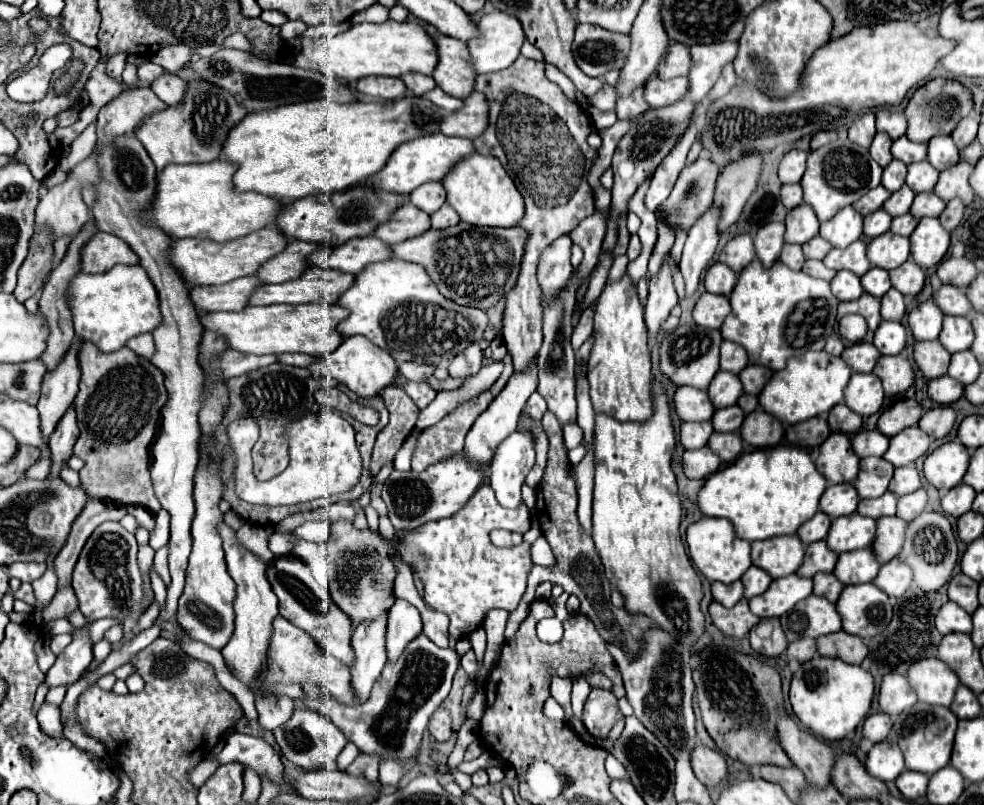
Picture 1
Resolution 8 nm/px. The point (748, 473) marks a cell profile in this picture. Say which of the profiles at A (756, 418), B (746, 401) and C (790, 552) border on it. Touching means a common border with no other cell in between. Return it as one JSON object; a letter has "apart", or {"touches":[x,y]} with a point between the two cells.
{"A":{"touches":[770,447]},"B":"apart","C":{"touches":[773,535]}}

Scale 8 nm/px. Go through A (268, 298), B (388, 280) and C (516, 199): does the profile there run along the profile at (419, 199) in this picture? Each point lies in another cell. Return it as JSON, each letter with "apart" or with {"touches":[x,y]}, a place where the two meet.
{"A":"apart","B":"apart","C":{"touches":[445,190]}}

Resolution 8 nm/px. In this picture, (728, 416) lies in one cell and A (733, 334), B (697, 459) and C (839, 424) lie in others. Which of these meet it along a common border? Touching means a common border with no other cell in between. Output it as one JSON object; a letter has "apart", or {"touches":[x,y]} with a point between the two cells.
{"A":"apart","B":"apart","C":"apart"}

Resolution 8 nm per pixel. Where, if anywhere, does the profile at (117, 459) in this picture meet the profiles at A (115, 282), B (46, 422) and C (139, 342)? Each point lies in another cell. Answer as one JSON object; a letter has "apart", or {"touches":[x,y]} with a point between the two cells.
{"A":{"touches":[101,350]},"B":{"touches":[79,371]},"C":{"touches":[137,354]}}

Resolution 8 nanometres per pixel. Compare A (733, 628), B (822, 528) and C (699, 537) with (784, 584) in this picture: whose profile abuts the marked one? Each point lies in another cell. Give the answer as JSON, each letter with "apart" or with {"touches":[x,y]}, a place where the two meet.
{"A":{"touches":[752,611]},"B":"apart","C":"apart"}

